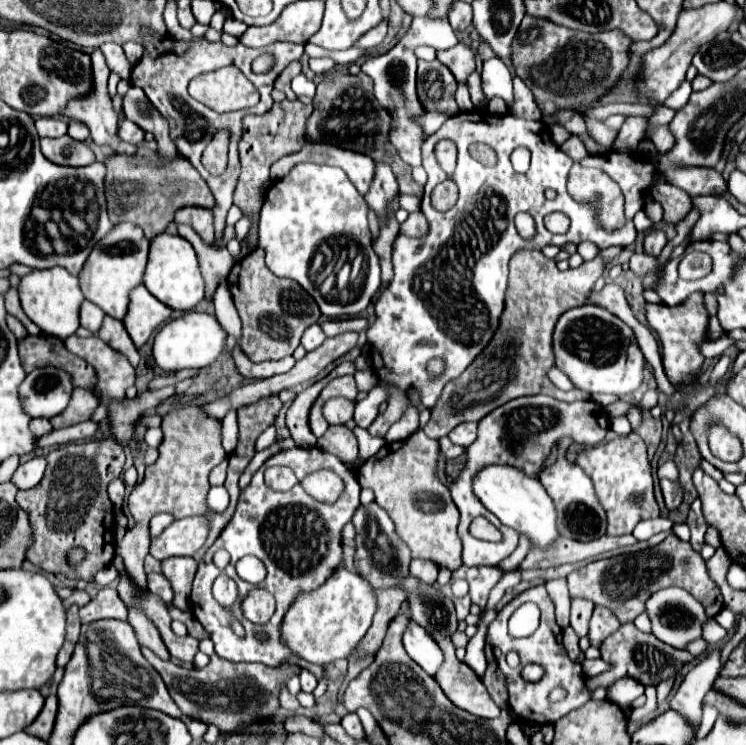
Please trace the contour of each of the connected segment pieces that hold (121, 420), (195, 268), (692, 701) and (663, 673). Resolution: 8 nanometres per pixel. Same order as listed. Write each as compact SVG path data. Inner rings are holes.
M164 387L164 389L140 393L138 397L128 399L128 403L120 403L120 407L110 407L112 431L114 431L116 439L130 447L136 439L136 433L134 433L136 419L172 395L174 395L174 387Z
M158 235L150 245L150 259L144 273L144 285L164 305L178 311L192 311L204 299L204 279L194 247L180 235Z
M710 651L704 661L700 661L682 681L680 689L672 697L670 707L688 715L692 723L698 725L702 719L702 699L714 685L720 671L720 651Z
M624 623L624 625L620 625L618 631L608 635L600 645L600 653L602 653L602 659L606 663L610 663L610 669L606 673L592 678L591 682L589 682L589 678L586 679L588 688L592 692L600 686L607 688L610 683L614 683L620 677L632 677L638 683L644 683L646 687L648 685L658 685L660 681L678 673L686 663L694 661L694 655L690 655L688 651L674 649L674 647L662 643L652 633L644 633L644 631L636 629L634 623Z

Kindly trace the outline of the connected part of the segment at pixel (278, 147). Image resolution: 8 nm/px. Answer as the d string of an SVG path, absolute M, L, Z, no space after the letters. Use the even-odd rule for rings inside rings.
M280 101L274 103L272 109L264 115L248 115L248 119L244 119L244 135L240 139L240 163L242 163L242 173L238 177L238 185L234 189L234 205L238 205L242 209L242 213L246 217L252 219L252 227L248 231L248 249L252 251L258 245L258 231L256 231L256 223L260 217L260 209L264 203L262 197L262 187L266 183L270 183L270 167L272 163L276 163L280 157L284 155L292 155L296 151L302 149L304 145L304 125L306 119L312 113L312 103L302 103L302 101Z

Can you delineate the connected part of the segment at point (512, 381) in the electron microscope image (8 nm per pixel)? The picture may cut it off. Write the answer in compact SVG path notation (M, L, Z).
M518 251L510 259L506 309L496 339L492 339L486 351L480 353L480 359L476 359L476 363L472 363L472 367L468 367L460 379L446 383L440 403L436 403L432 409L432 417L422 431L432 439L440 439L448 435L456 425L466 421L480 421L496 407L524 395L544 393L562 401L590 399L590 395L580 389L572 389L570 393L556 389L548 377L548 369L554 367L552 335L558 317L564 311L582 307L588 301L594 283L604 275L604 271L606 263L600 255L584 261L578 269L560 271L556 263L544 257L540 251Z

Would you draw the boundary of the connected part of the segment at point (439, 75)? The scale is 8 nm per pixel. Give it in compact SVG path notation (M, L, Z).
M438 59L434 61L418 61L418 95L424 101L426 111L444 111L448 115L458 113L458 105L454 101L456 79L446 65Z

